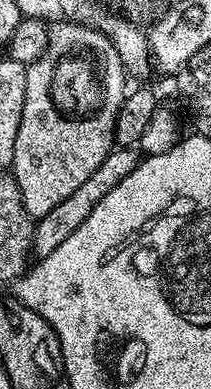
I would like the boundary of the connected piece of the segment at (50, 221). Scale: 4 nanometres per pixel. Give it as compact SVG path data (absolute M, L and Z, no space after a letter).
M116 146L107 154L105 161L101 161L101 165L97 165L95 172L71 196L65 197L65 201L60 201L56 207L49 209L49 213L45 213L45 217L34 220L35 232L31 250L36 260L49 257L49 253L53 253L53 249L60 247L85 222L85 217L89 217L89 213L98 205L101 197L105 197L105 193L117 189L117 185L121 185L121 181L125 181L125 177L129 177L129 173L133 173L133 169L137 169L141 158L140 152L137 152L135 147Z

